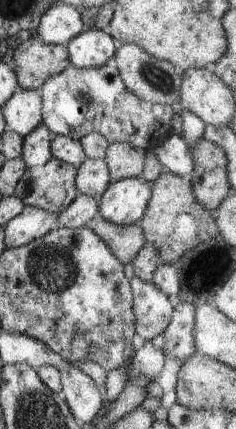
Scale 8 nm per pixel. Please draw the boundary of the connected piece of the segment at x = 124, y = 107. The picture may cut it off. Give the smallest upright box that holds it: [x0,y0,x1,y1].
[39,62,173,151]

